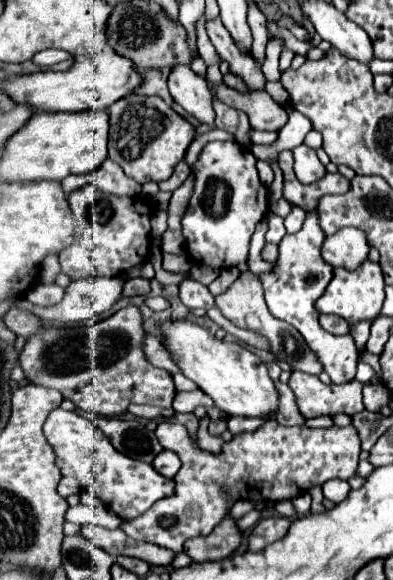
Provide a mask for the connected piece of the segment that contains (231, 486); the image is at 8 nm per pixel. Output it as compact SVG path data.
M267 420L253 432L235 434L223 444L219 454L201 450L187 426L177 422L159 422L155 436L163 448L173 450L183 462L173 478L175 494L155 502L143 516L123 522L123 530L135 540L159 544L173 552L181 552L187 538L209 534L237 500L293 500L313 486L323 486L331 478L349 480L357 474L361 454L361 438L353 426L307 428L281 426L275 420Z

